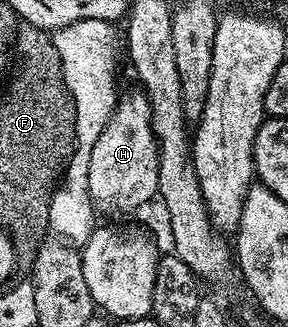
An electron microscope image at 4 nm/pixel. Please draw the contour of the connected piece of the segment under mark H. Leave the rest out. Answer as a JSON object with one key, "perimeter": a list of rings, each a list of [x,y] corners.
{"perimeter":[[[130,93],[114,106],[114,114],[108,119],[104,131],[100,133],[100,139],[96,139],[90,152],[88,191],[95,206],[106,213],[126,213],[129,209],[138,209],[158,197],[158,141],[154,138],[154,128],[150,126],[150,101],[145,93]]]}

